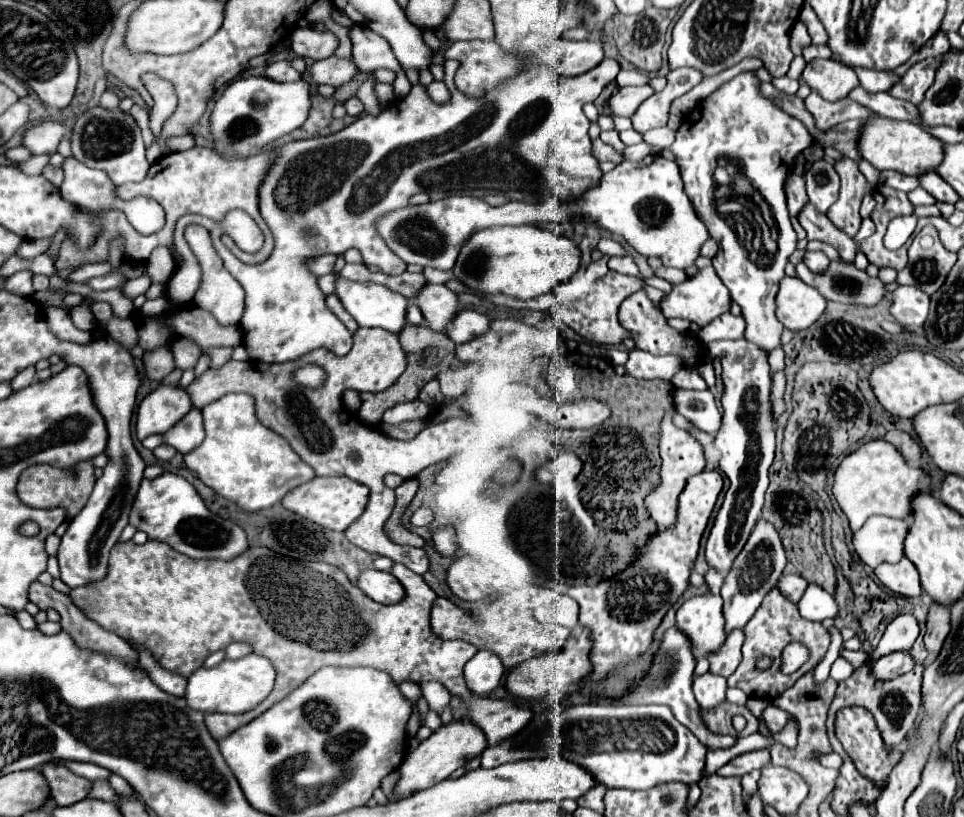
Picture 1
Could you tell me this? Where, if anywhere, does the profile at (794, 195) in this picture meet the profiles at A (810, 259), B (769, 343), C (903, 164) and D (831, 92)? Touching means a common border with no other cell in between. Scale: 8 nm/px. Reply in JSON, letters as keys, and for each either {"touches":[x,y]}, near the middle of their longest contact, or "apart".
{"A":"apart","B":{"touches":[786,197]},"C":"apart","D":"apart"}

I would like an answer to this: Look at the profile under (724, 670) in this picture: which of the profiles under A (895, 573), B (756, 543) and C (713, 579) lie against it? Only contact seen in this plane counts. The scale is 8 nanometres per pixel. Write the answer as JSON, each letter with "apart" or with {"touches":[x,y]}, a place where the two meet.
{"A":"apart","B":{"touches":[734,629]},"C":"apart"}

